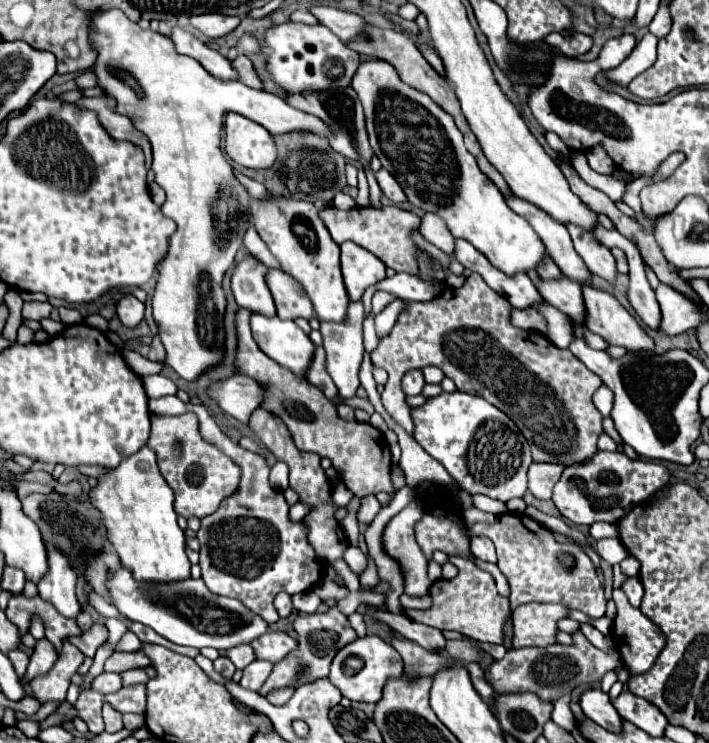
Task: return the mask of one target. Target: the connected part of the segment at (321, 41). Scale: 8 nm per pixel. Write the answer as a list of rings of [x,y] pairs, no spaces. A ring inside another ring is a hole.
[[[293,21],[273,25],[265,31],[263,47],[265,47],[265,69],[287,95],[305,91],[319,93],[327,89],[349,87],[361,63],[359,55],[353,49],[349,49],[337,35],[329,33],[329,29],[325,29],[323,25],[305,25]]]

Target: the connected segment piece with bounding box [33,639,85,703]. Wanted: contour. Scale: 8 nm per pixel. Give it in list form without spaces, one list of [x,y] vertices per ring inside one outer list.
[[[65,639],[53,669],[33,679],[33,691],[35,691],[37,699],[41,703],[65,701],[65,693],[71,685],[71,677],[77,673],[77,669],[83,665],[83,661],[85,661],[85,655]]]

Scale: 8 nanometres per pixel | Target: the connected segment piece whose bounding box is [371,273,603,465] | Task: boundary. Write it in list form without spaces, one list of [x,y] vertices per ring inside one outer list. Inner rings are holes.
[[[471,273],[461,289],[447,287],[433,301],[427,303],[407,301],[405,305],[407,307],[405,311],[399,313],[401,317],[397,317],[397,323],[391,329],[391,333],[379,341],[379,347],[371,355],[371,361],[375,367],[383,367],[389,373],[389,381],[385,385],[385,391],[381,393],[381,401],[387,413],[409,435],[413,435],[413,421],[411,407],[401,391],[401,379],[409,369],[423,369],[427,365],[435,365],[445,373],[445,377],[455,381],[457,391],[485,397],[491,405],[507,413],[513,419],[513,423],[519,425],[519,431],[529,441],[533,461],[573,465],[593,457],[593,451],[597,451],[597,437],[603,431],[601,425],[603,417],[593,405],[591,397],[601,387],[601,379],[595,373],[589,373],[585,365],[581,365],[581,361],[577,361],[573,353],[569,353],[569,349],[557,349],[543,335],[513,327],[509,301],[497,295],[493,289],[485,287],[485,281],[477,273]]]

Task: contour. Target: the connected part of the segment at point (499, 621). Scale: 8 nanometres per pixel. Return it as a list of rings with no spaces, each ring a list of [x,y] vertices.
[[[449,555],[449,563],[453,563],[459,573],[449,581],[439,579],[431,585],[431,599],[435,599],[435,605],[427,611],[405,611],[405,615],[441,631],[457,631],[479,643],[502,644],[503,621],[509,617],[509,601],[497,593],[495,579],[465,557]]]

